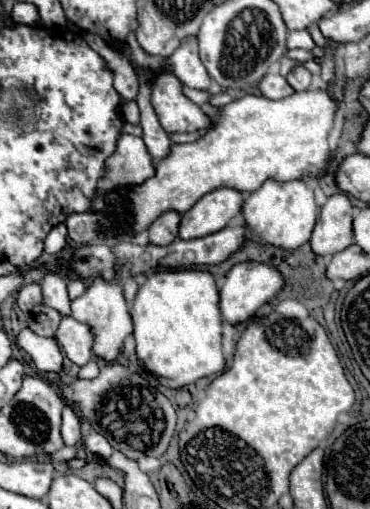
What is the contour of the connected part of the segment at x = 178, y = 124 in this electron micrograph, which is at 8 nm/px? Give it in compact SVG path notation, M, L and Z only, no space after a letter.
M162 73L158 79L154 79L152 107L168 135L194 133L210 125L210 117L182 95L180 81L172 73Z

